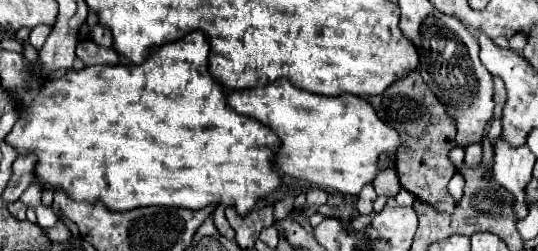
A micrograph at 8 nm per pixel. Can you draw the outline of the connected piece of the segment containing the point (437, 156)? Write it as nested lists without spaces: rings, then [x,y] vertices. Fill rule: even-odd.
[[[414,69],[400,81],[392,83],[382,95],[368,97],[378,117],[392,125],[400,133],[400,153],[396,157],[396,173],[404,189],[408,189],[416,199],[430,203],[434,209],[452,213],[456,201],[450,197],[446,185],[456,173],[456,167],[448,159],[448,151],[456,147],[454,135],[456,127],[446,115],[446,107],[436,99],[436,95],[426,87],[420,73]]]

